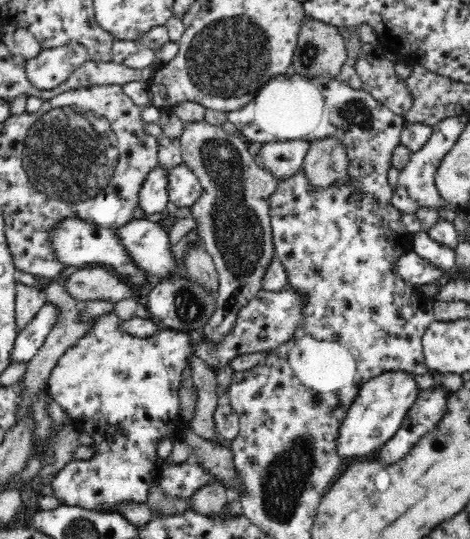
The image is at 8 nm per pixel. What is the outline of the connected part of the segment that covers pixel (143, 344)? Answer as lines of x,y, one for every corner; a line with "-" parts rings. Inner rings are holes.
115,312
98,316
92,332
71,346
51,370
47,393
71,418
77,432
85,431
94,439
96,451
89,461
69,462
55,474
48,491
63,505
79,505
93,511
113,512
119,501
146,503
149,480
154,477
153,461
157,459
157,441
177,435
183,419
179,416
178,391
182,382
181,373
187,366
187,357
192,354
196,333
184,330
161,329
152,338
136,339
119,332

